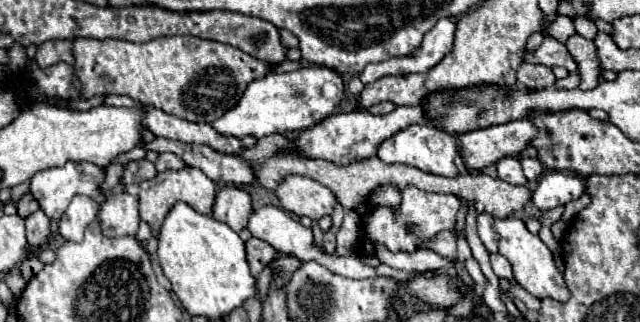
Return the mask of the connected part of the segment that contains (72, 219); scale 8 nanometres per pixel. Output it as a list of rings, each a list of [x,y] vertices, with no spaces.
[[[76,195],[66,209],[66,219],[60,219],[60,235],[66,241],[82,241],[86,227],[98,215],[98,201],[88,199],[86,195]]]

